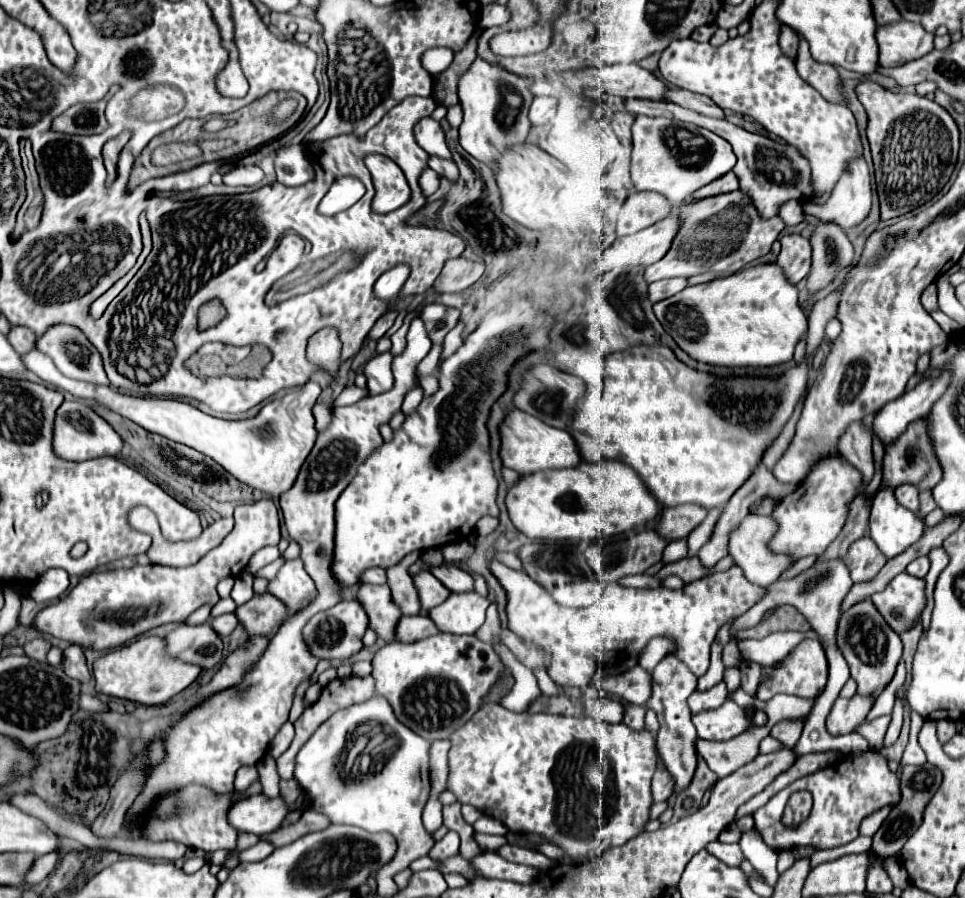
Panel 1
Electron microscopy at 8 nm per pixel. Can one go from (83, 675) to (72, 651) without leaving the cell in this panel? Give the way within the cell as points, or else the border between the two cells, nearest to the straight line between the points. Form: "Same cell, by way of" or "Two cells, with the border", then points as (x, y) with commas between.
Same cell, by way of (81, 663)

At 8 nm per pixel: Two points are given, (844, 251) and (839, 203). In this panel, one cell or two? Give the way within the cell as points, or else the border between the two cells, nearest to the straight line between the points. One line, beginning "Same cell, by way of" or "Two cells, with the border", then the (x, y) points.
Two cells, with the border (819, 219), (839, 224), (843, 229), (845, 229)

